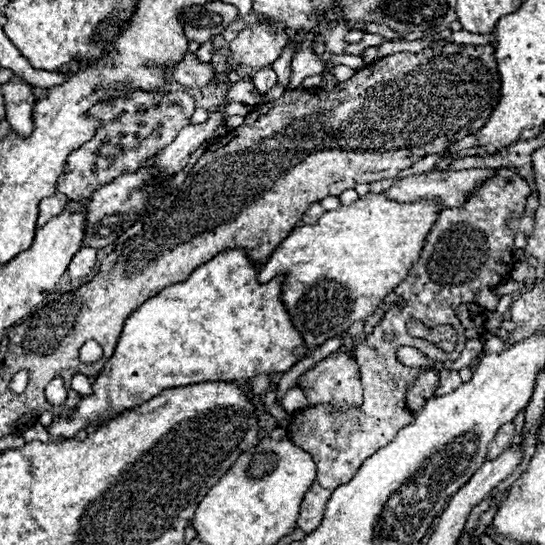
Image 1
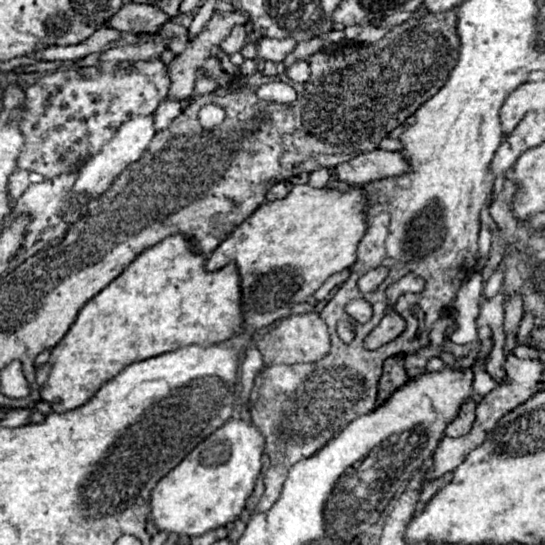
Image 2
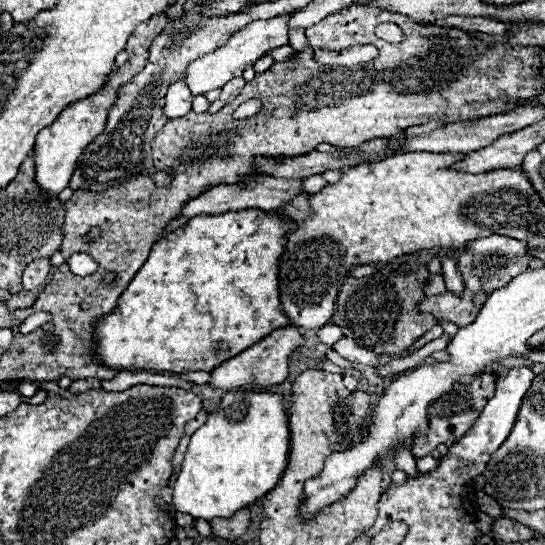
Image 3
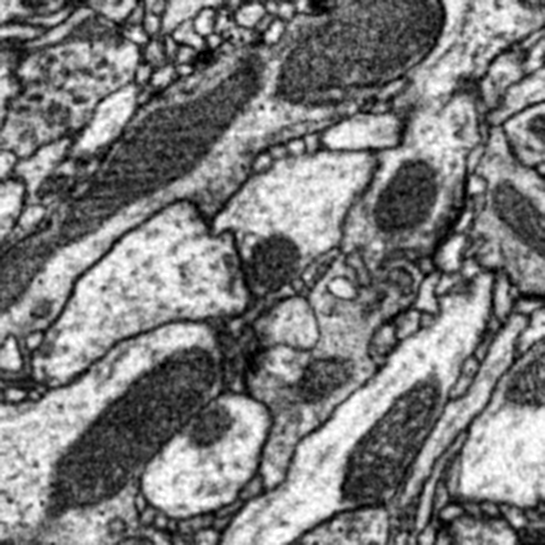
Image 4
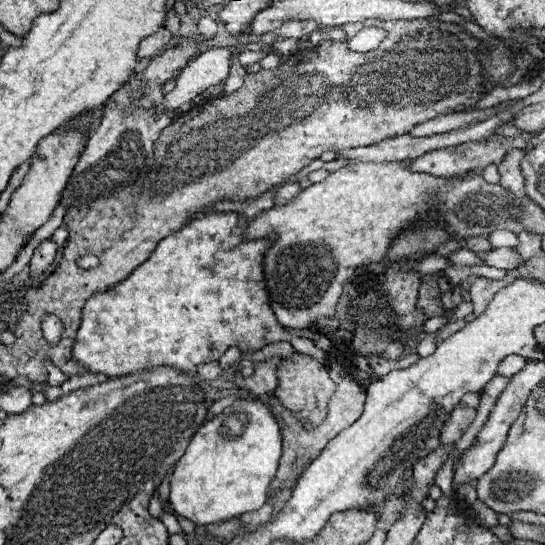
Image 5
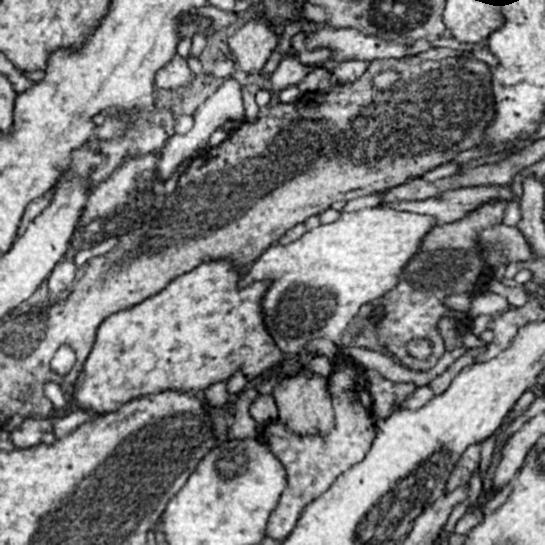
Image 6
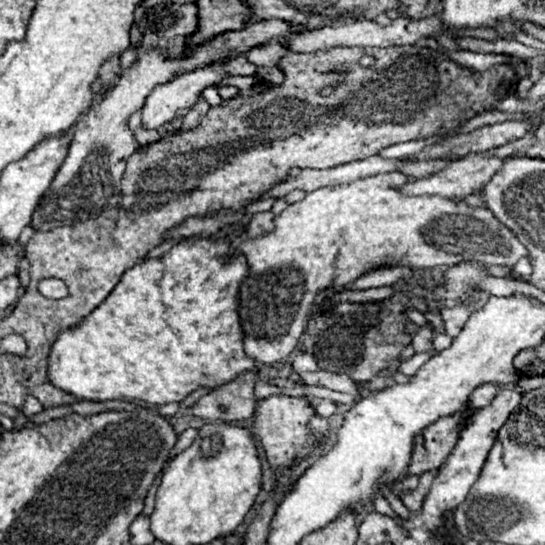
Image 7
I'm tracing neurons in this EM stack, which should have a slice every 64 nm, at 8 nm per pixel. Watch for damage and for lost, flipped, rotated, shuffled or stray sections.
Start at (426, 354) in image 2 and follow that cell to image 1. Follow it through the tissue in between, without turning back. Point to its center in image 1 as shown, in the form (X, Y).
(450, 379)

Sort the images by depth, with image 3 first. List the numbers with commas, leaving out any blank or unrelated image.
3, 7, 5, 6, 1, 4, 2

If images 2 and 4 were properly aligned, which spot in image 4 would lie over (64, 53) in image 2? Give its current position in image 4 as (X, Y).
(40, 30)

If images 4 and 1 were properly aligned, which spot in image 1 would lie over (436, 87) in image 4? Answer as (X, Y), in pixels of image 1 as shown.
(488, 151)

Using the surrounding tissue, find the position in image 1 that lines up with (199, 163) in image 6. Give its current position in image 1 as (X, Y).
(215, 145)

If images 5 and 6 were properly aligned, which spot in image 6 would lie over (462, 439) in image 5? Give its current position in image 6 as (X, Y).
(460, 490)

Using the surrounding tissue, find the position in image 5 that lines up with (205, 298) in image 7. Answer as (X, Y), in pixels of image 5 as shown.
(237, 263)

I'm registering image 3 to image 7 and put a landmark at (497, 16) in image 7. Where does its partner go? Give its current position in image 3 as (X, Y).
(528, 3)

